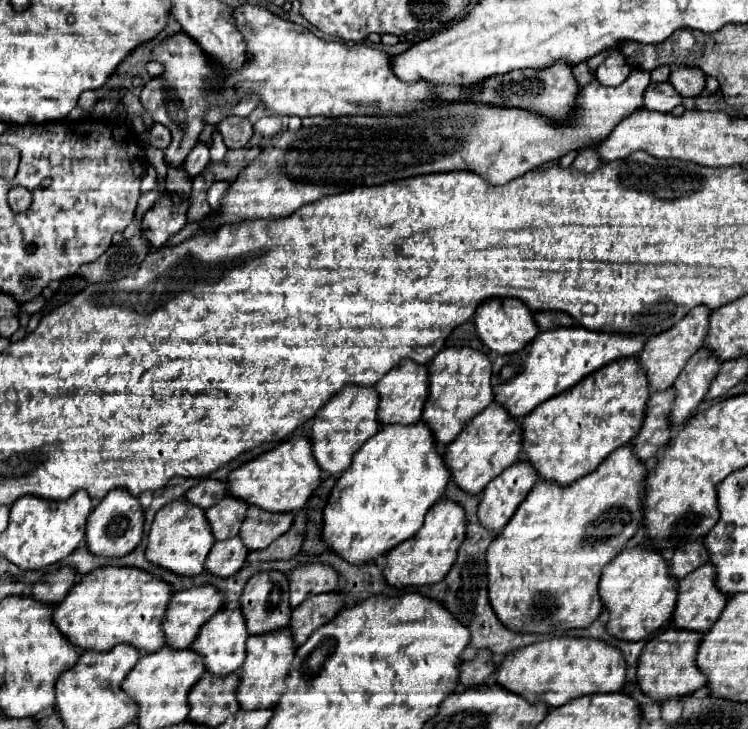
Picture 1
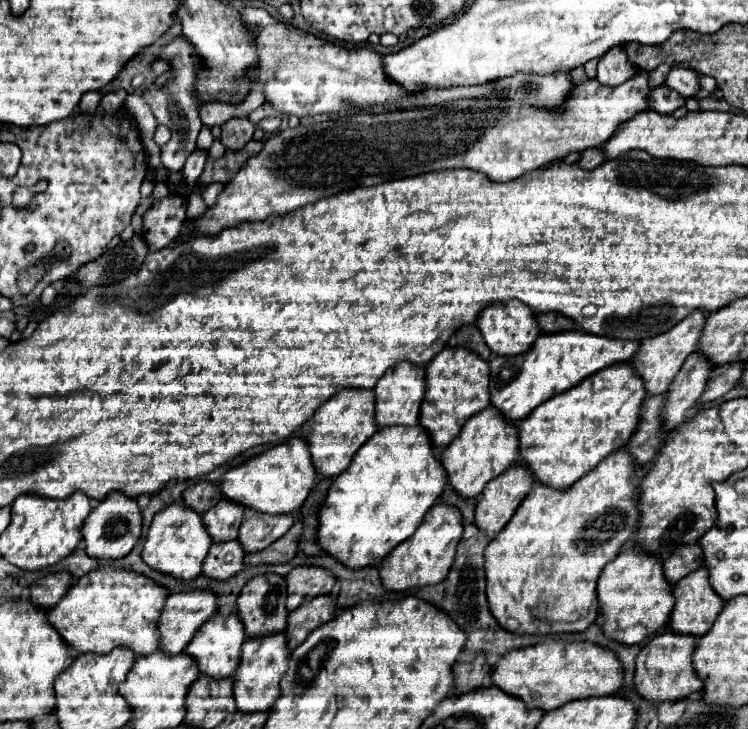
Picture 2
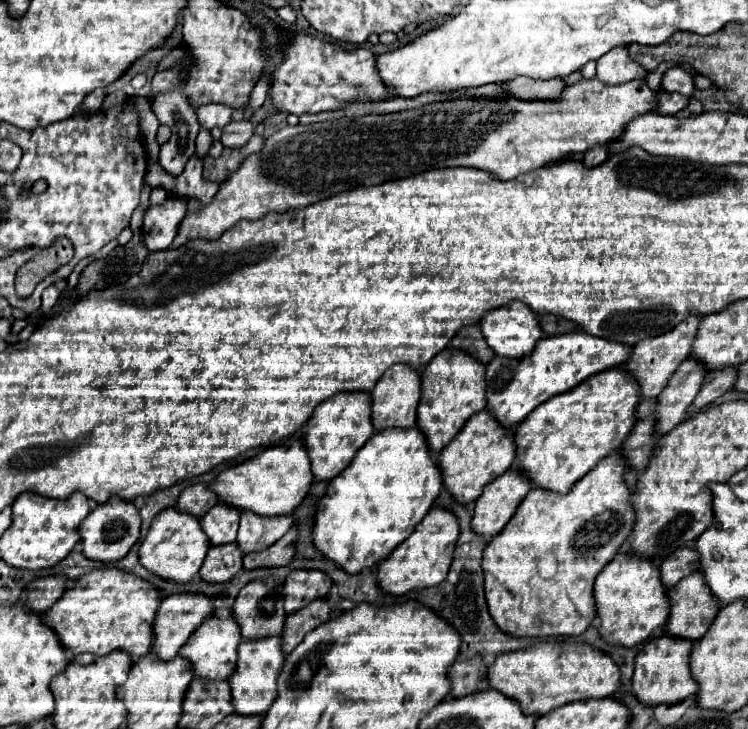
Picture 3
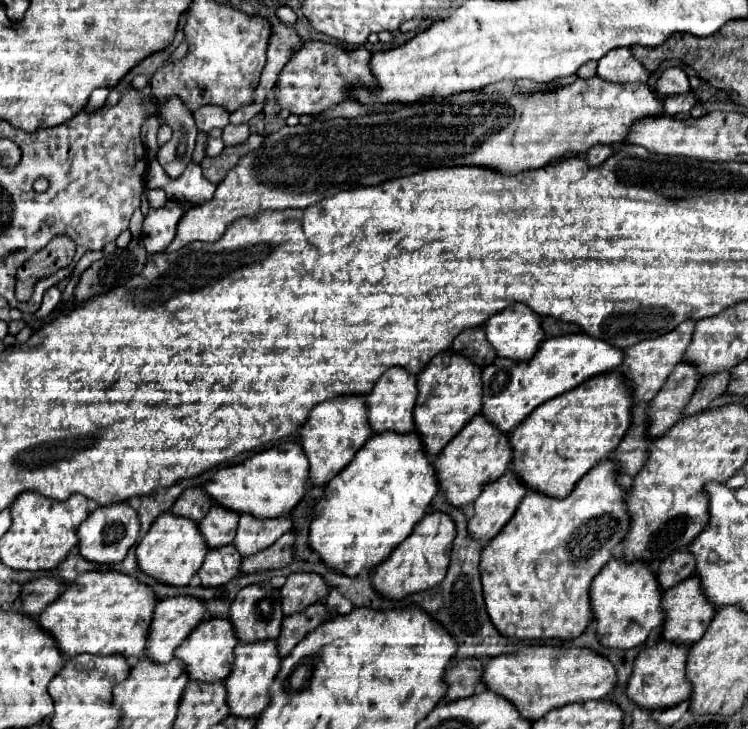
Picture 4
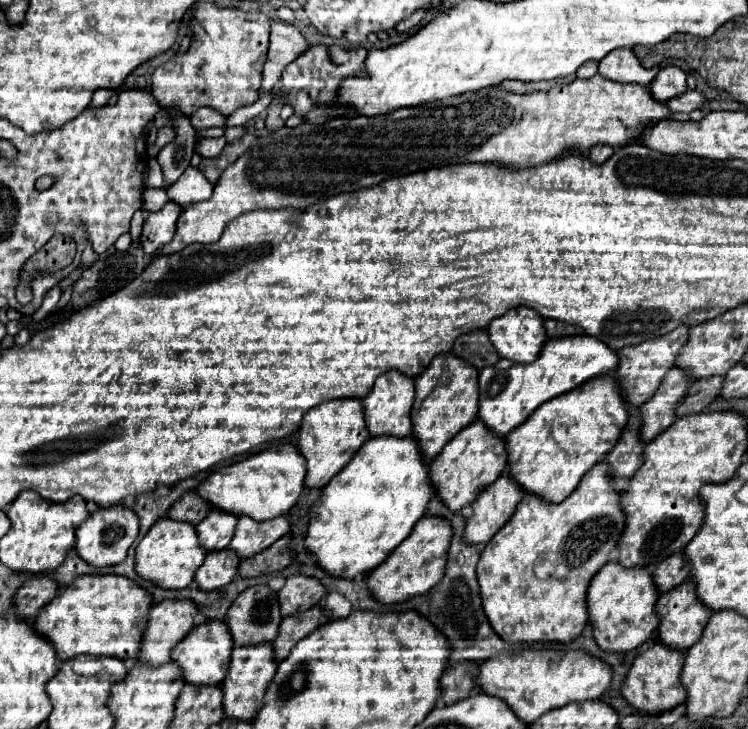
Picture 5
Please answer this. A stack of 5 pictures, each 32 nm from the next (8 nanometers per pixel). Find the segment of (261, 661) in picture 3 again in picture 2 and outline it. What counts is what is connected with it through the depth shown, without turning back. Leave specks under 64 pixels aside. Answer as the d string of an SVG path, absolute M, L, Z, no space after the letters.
M276 632L260 638L248 638L244 642L244 660L234 674L234 698L242 712L262 712L270 710L280 698L280 680L288 670L292 650L288 648L286 632Z

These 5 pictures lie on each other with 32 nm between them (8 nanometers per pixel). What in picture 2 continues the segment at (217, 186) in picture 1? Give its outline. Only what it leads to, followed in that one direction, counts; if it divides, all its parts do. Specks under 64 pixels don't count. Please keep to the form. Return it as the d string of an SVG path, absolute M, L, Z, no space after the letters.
M211 183L210 186L206 186L206 188L204 188L204 192L202 192L202 196L204 196L204 202L206 202L208 206L216 204L216 200L218 200L220 192L224 190L224 186L225 185L222 183Z

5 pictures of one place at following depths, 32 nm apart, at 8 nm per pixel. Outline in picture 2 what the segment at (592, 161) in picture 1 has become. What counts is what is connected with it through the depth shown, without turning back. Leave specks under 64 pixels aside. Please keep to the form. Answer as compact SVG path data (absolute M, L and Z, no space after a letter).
M590 148L590 150L584 150L580 154L580 160L576 162L580 168L584 170L594 170L596 166L600 166L604 162L604 156L602 156L602 150L598 148Z

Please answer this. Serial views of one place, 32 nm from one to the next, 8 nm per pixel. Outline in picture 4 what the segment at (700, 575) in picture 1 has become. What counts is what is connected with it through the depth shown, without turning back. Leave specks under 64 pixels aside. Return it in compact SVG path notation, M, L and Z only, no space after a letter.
M698 576L666 590L662 606L666 612L664 638L678 644L698 642L716 614L716 606L704 596Z

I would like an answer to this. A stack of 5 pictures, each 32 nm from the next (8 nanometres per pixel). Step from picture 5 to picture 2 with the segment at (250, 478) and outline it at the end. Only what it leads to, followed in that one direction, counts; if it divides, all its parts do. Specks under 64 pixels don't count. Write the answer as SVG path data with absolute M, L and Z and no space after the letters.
M290 436L286 442L266 450L264 454L248 460L246 464L228 470L220 480L220 490L224 492L224 498L248 508L256 508L258 512L292 514L294 510L302 508L316 482L318 470L312 464L308 442L300 436Z

